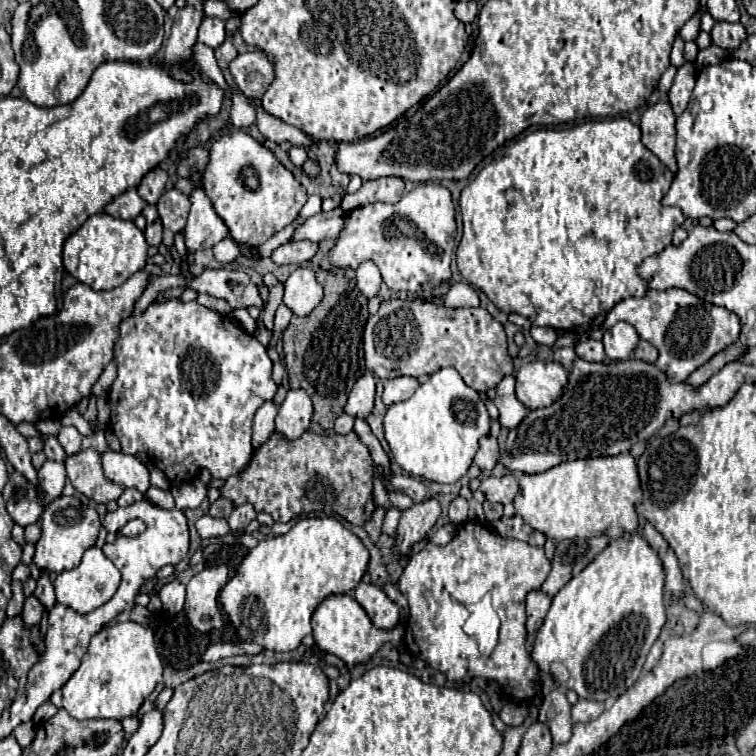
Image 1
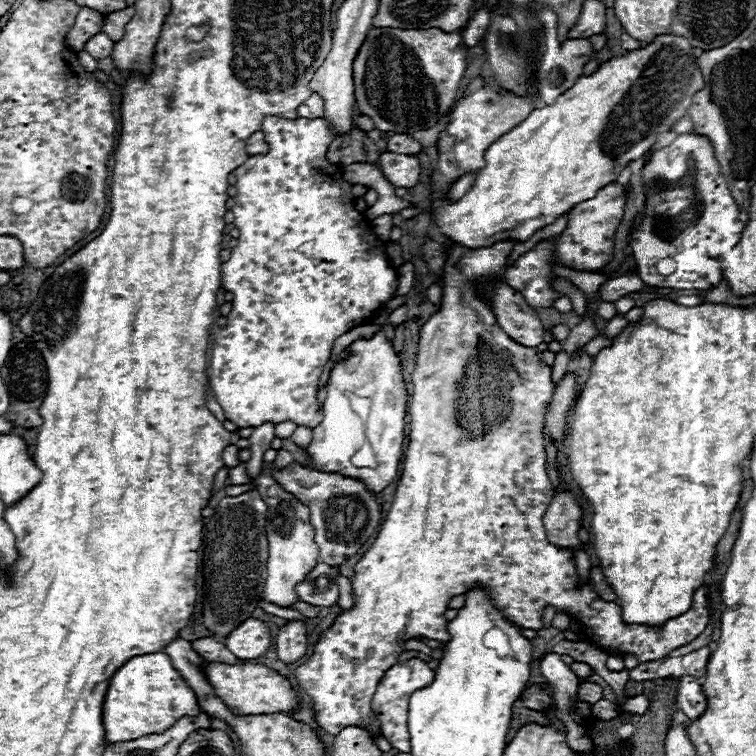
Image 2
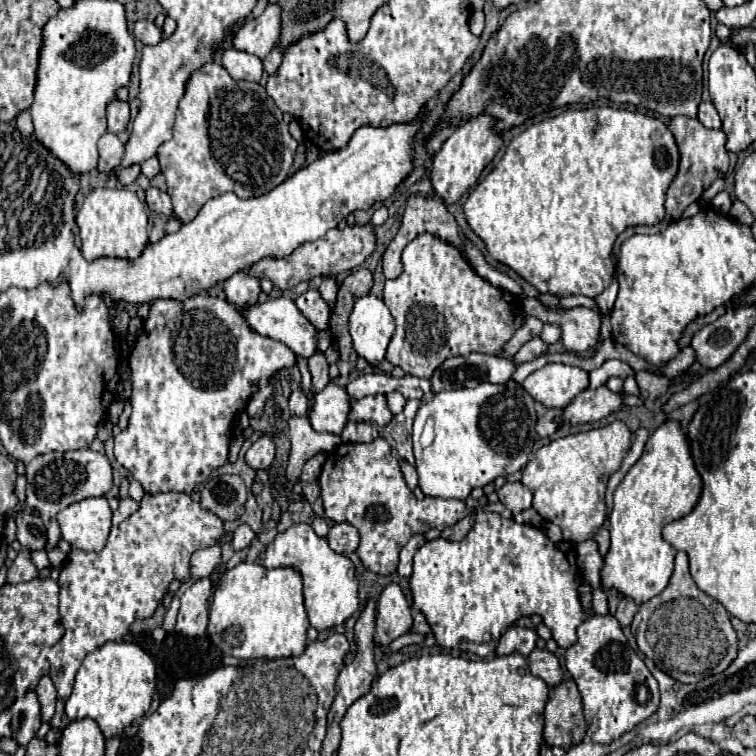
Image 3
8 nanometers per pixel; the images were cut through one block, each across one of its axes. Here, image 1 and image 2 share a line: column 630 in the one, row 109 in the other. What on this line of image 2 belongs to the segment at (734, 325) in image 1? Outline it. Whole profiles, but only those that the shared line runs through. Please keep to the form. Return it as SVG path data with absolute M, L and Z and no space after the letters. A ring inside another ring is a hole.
M314 92L314 94L298 108L298 116L300 116L300 118L321 118L323 114L324 99L318 92Z

